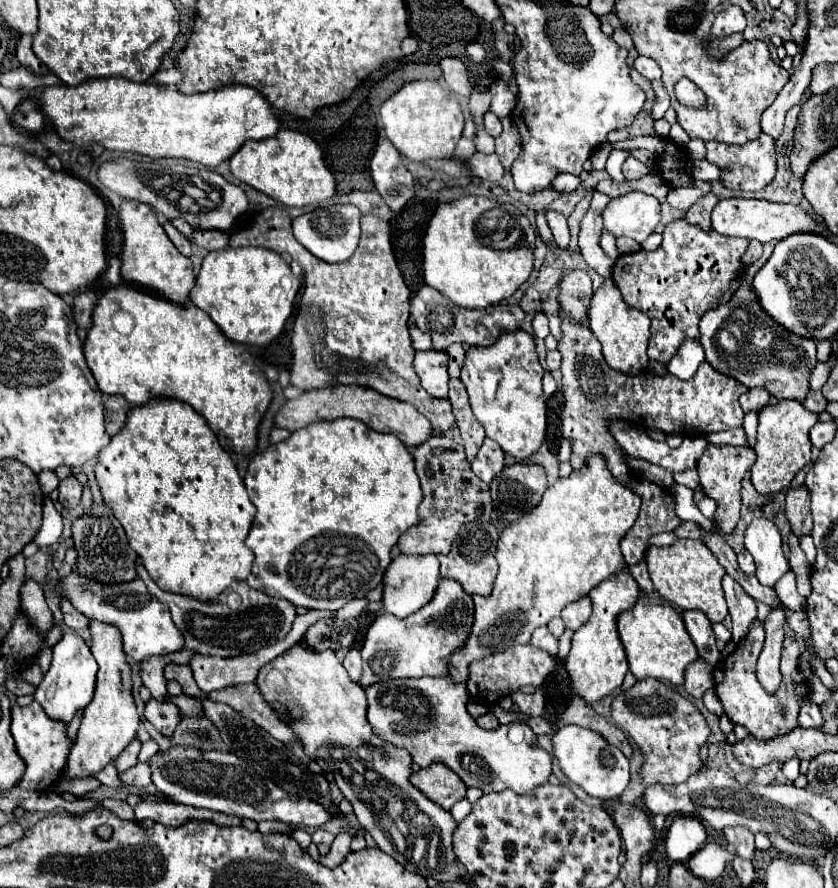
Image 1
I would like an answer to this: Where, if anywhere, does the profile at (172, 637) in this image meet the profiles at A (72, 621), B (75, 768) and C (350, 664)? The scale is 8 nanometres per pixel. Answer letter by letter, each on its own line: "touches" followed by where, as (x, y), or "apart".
A: touches (75, 609)
B: touches (115, 630)
C: apart

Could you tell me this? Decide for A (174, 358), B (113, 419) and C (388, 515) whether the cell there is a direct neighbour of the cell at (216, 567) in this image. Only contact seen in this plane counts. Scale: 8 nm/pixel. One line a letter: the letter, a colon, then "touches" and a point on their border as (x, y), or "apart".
A: touches (194, 411)
B: touches (124, 423)
C: touches (250, 527)

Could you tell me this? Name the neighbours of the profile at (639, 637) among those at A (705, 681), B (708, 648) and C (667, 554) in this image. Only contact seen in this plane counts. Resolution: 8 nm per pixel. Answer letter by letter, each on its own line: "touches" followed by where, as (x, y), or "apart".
A: touches (685, 669)
B: touches (689, 635)
C: touches (664, 598)

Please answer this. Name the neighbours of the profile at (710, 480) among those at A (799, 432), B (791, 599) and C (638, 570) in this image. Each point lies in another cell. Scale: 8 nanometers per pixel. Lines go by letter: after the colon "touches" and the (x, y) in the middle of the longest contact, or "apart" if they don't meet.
A: touches (755, 459)
B: apart
C: apart

